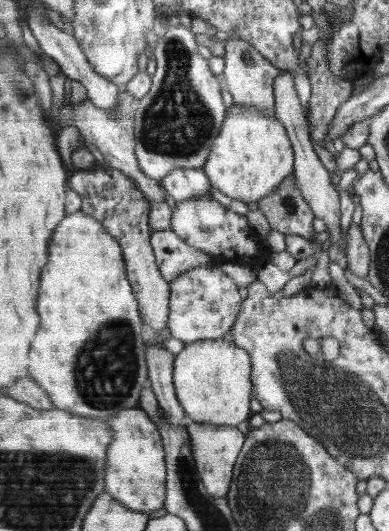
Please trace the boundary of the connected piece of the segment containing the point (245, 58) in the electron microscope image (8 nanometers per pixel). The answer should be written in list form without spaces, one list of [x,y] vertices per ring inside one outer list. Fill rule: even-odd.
[[[232,35],[224,40],[224,45],[226,53],[223,84],[232,94],[233,102],[258,107],[265,115],[274,117],[274,78],[278,77],[282,70],[267,61],[247,40]]]

